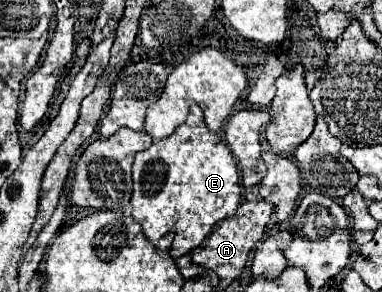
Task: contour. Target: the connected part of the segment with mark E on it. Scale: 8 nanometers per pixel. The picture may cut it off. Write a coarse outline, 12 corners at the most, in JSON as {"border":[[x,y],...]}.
{"border":[[198,105],[136,155],[132,217],[174,259],[236,213],[238,163]]}

